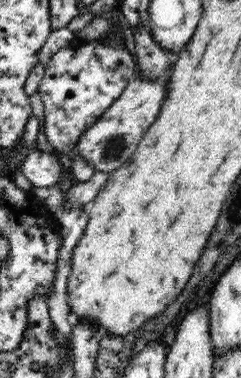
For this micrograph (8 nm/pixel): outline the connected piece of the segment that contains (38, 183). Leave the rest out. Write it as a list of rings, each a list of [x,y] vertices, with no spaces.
[[[31,150],[20,160],[18,168],[32,184],[32,188],[53,187],[61,178],[61,164],[54,153]]]

